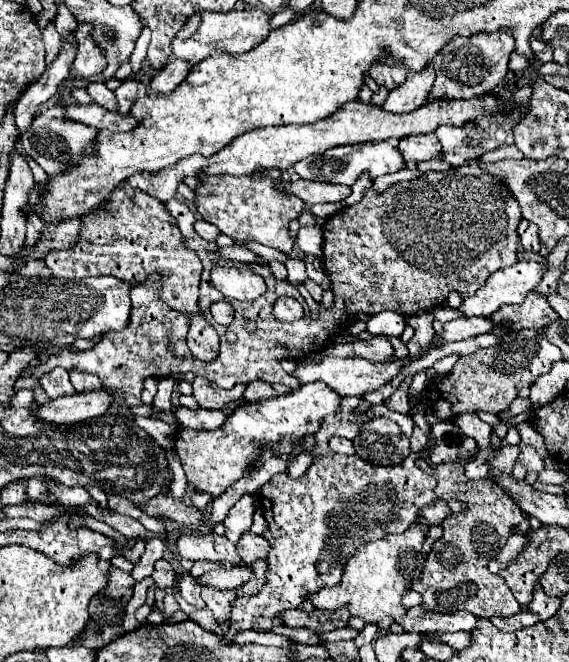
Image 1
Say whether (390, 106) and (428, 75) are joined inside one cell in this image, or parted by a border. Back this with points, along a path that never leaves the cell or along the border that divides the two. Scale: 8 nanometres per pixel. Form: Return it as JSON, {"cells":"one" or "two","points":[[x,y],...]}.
{"cells":"one","points":[[409,94]]}

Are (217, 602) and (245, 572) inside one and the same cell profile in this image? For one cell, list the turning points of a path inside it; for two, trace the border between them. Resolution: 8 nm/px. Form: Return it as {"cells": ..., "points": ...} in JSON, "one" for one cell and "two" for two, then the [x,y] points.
{"cells":"two","points":[[202,586],[208,585],[212,586],[212,588],[217,588],[218,590],[238,590]]}

